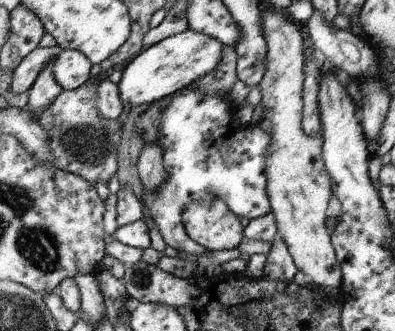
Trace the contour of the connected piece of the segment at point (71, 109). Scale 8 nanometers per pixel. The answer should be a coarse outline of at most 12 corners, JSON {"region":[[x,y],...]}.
{"region":[[97,84],[60,93],[32,118],[56,168],[107,184],[124,124],[97,107]]}

